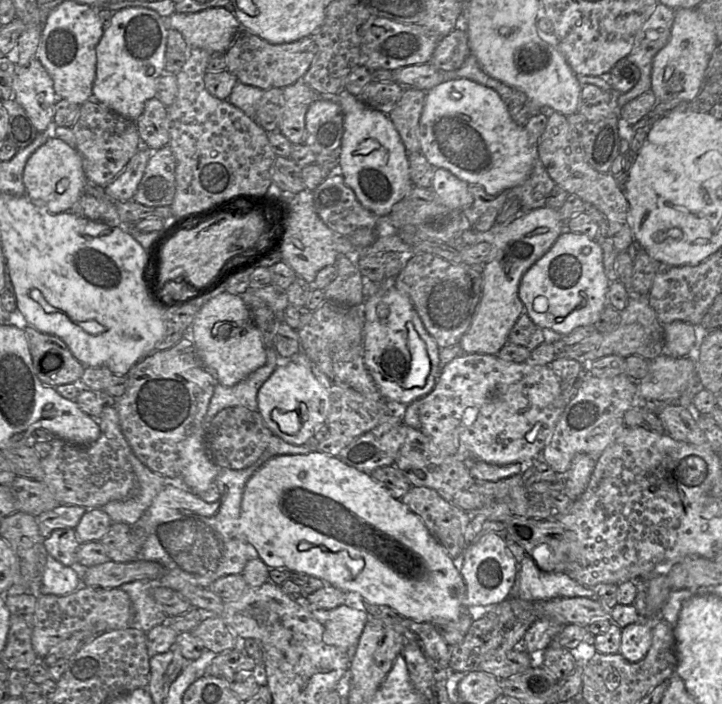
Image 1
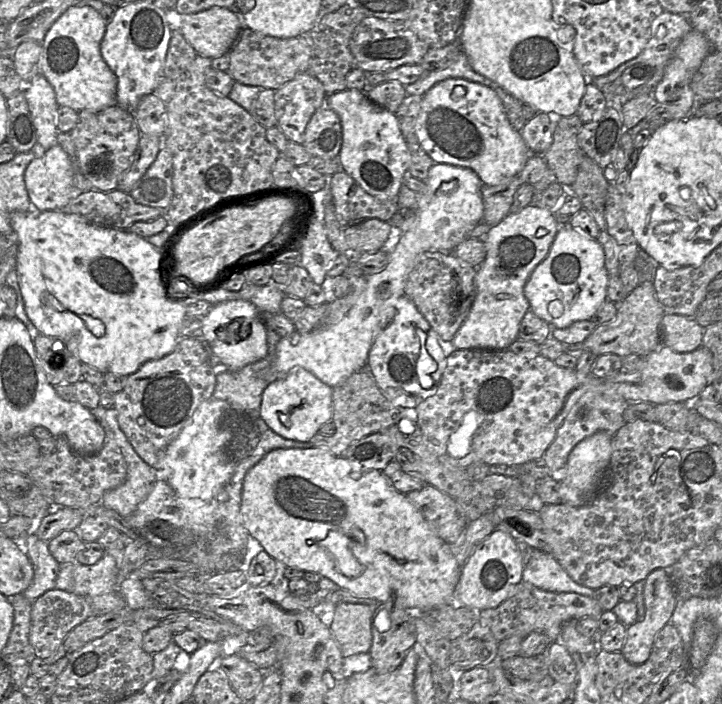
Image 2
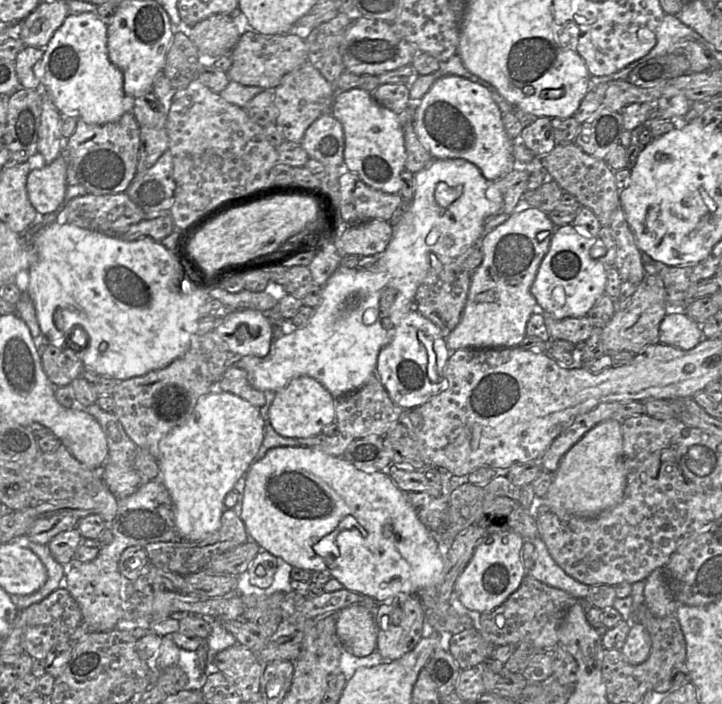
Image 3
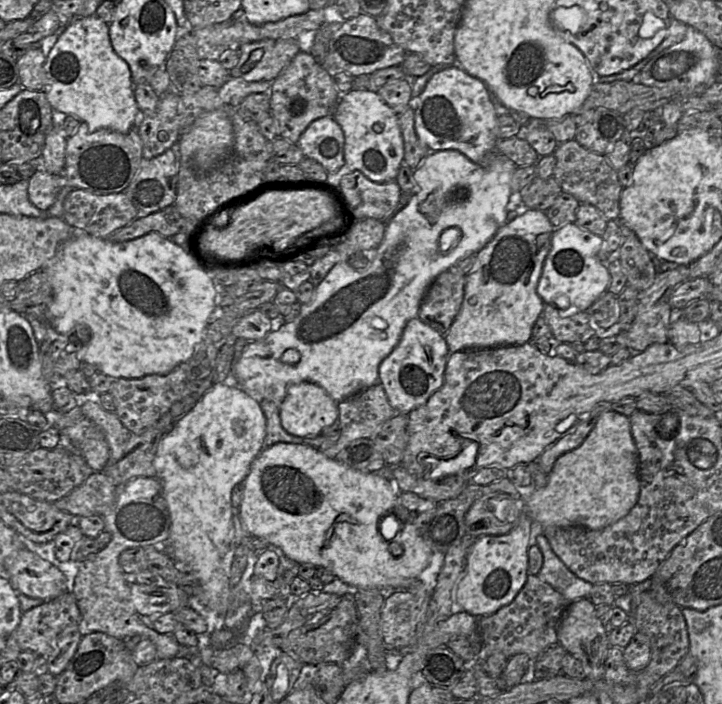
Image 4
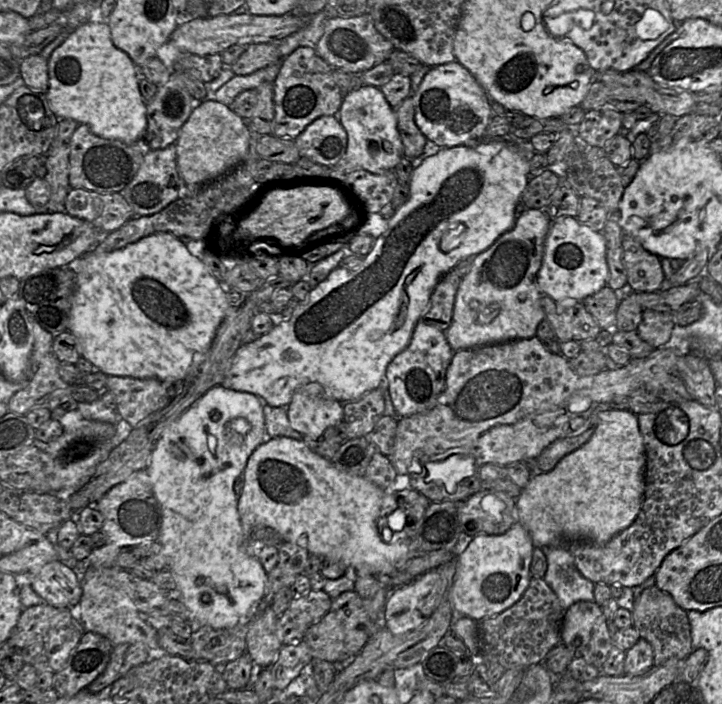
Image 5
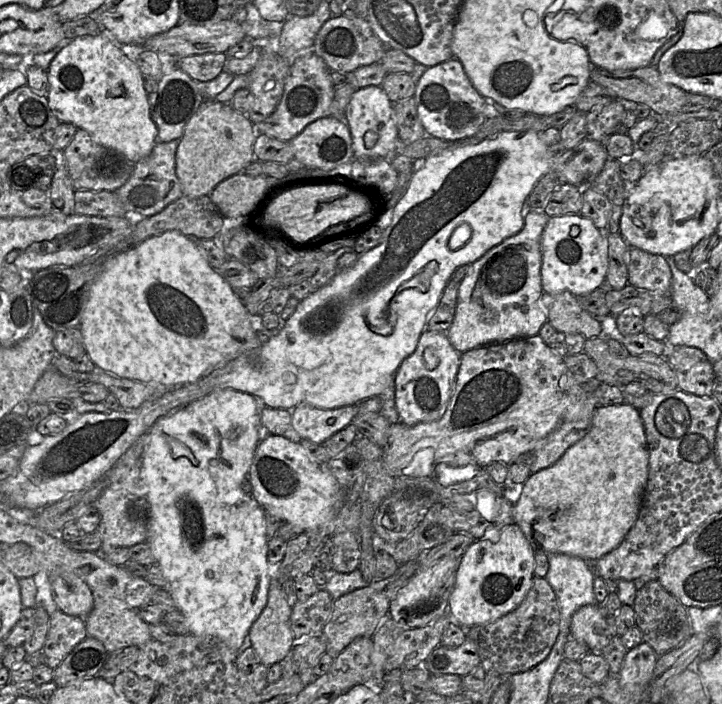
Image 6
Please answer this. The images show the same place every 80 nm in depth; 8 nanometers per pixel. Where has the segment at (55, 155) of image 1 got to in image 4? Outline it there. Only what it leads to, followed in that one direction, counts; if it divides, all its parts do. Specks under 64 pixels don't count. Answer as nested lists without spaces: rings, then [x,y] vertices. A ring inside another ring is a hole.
[[[45,169],[36,170],[28,179],[28,197],[38,209],[46,212],[54,204],[62,186],[63,174],[59,176]]]

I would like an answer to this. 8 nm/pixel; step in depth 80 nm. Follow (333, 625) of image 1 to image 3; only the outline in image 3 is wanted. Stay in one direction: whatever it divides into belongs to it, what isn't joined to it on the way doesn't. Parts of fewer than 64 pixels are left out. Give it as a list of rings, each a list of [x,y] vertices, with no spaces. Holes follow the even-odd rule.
[[[354,605],[336,616],[337,635],[346,654],[365,657],[376,652],[377,629],[371,608]]]

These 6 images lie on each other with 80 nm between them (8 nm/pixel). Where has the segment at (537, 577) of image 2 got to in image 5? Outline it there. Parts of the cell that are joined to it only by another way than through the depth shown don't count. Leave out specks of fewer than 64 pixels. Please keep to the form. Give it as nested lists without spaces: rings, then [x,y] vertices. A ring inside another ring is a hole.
[[[544,546],[541,548],[547,559],[547,571],[543,577],[558,597],[564,611],[578,601],[594,601],[594,583],[581,575],[575,560],[566,546]]]

